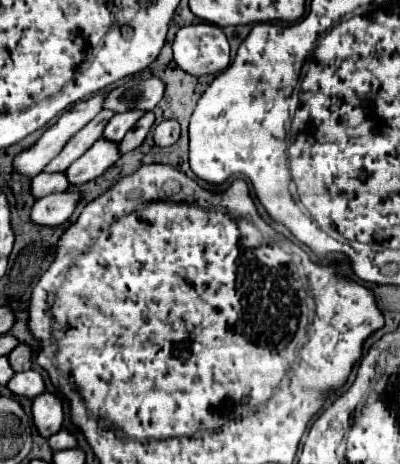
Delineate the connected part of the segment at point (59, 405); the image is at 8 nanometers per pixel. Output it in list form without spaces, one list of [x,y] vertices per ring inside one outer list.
[[[42,393],[32,403],[34,425],[38,427],[42,437],[52,437],[60,431],[64,423],[64,403],[56,393]]]

